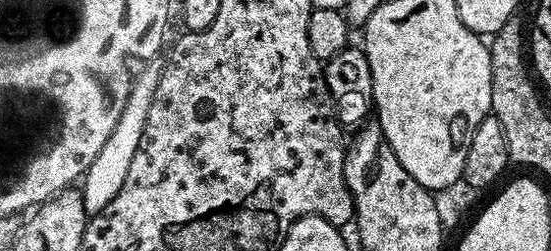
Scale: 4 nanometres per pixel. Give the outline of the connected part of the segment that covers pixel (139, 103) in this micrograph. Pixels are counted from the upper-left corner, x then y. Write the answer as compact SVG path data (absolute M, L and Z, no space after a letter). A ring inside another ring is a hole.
M149 63L141 74L133 77L133 86L123 107L123 115L119 115L119 123L115 123L115 131L111 131L111 139L103 145L103 151L95 157L91 167L80 182L81 198L86 213L92 215L103 211L115 195L119 195L119 187L123 187L123 179L127 179L127 171L131 167L131 159L135 159L135 151L139 151L139 139L143 139L143 127L147 127L147 111L151 111L151 99L155 99L155 87L159 83L161 65Z

